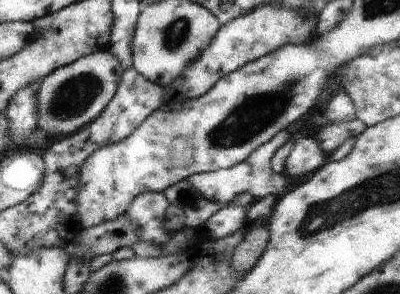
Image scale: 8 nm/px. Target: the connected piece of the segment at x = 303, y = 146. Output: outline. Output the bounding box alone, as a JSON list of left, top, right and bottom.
[284,139,325,177]

